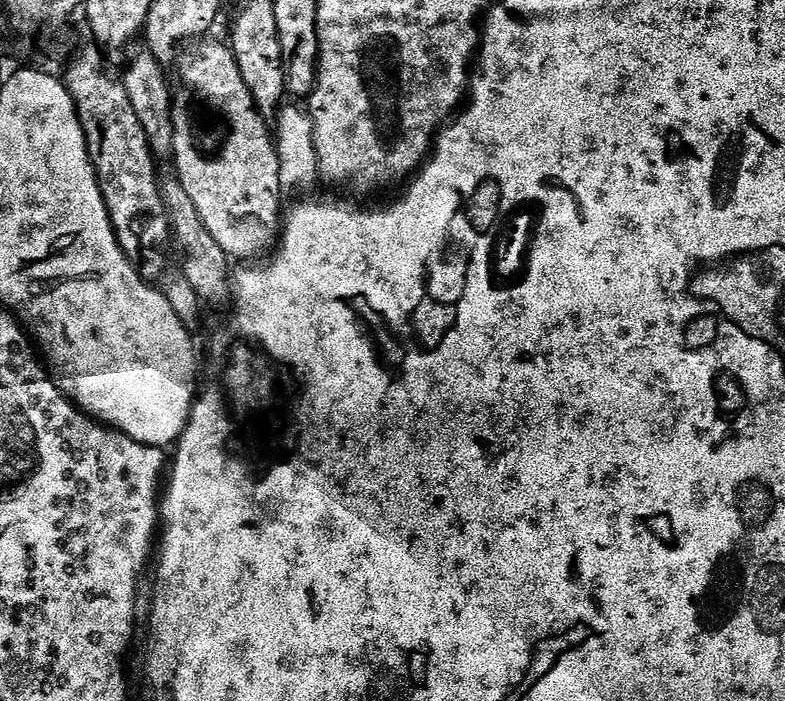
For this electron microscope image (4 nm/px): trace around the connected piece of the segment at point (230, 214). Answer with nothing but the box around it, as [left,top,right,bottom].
[172,90,284,261]

